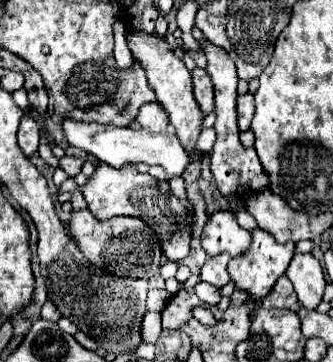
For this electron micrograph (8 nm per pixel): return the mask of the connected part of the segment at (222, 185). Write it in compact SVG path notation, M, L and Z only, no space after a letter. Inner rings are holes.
M201 41L201 47L207 55L207 73L213 79L213 87L215 87L215 113L217 113L217 121L215 121L215 131L217 131L217 141L213 145L211 151L211 173L213 179L217 183L217 189L221 191L223 199L227 201L227 211L229 213L237 213L241 209L245 209L243 197L239 195L239 185L245 185L251 193L261 193L269 187L269 175L265 173L257 153L253 147L243 147L243 143L239 141L239 127L237 127L237 71L235 65L231 61L231 57L225 53L225 49L209 43L209 41Z

